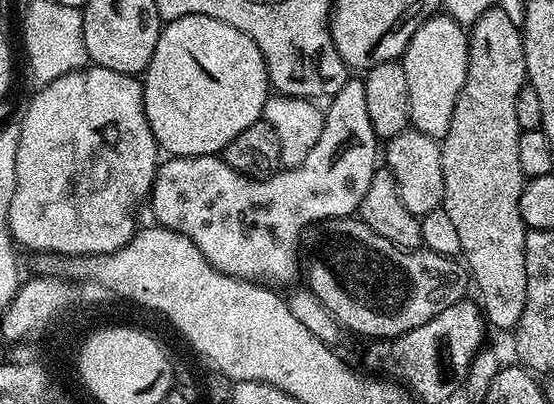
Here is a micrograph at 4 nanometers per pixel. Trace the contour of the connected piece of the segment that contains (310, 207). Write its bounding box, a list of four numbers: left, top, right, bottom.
[147,78,379,285]

